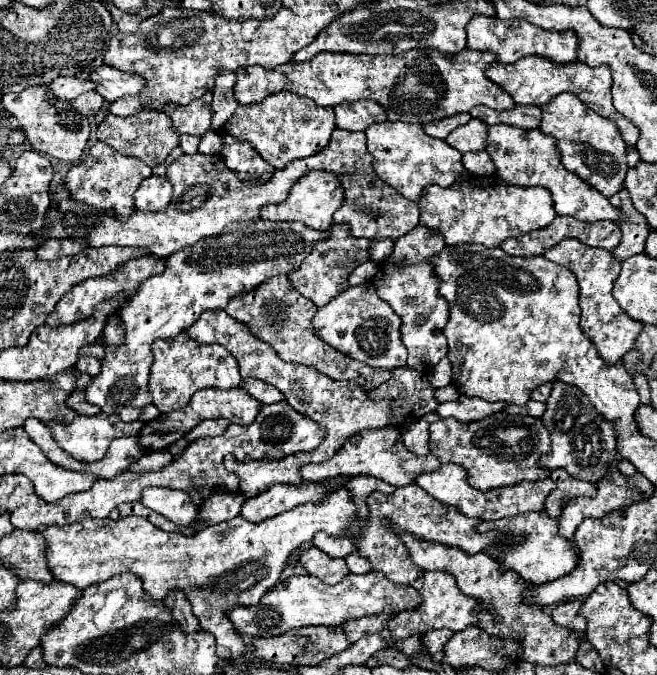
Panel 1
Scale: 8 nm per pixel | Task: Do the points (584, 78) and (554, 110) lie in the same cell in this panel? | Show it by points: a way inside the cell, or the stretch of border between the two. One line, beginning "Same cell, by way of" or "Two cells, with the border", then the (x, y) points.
Two cells, with the border (542, 107), (560, 94), (575, 94), (590, 110), (614, 122), (620, 129), (622, 138), (624, 138), (627, 146)

